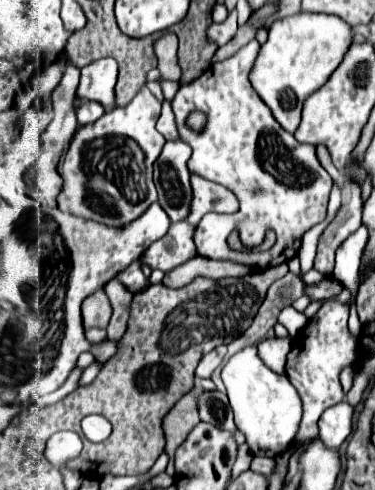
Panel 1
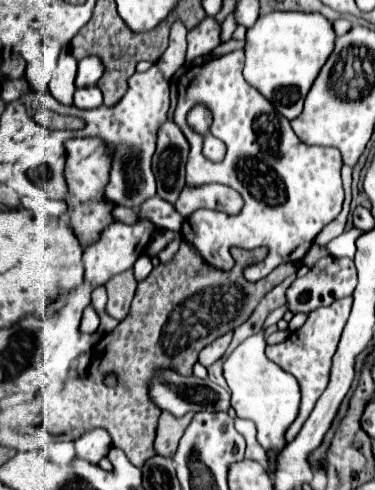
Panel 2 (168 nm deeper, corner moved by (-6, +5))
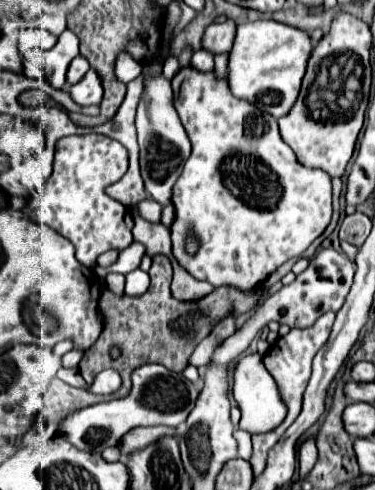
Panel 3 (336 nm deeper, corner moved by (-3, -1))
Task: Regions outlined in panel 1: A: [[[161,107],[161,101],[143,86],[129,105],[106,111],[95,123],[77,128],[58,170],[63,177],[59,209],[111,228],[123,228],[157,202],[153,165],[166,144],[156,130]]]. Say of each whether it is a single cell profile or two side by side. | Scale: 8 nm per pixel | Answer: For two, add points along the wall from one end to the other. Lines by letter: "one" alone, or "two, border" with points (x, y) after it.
A: one

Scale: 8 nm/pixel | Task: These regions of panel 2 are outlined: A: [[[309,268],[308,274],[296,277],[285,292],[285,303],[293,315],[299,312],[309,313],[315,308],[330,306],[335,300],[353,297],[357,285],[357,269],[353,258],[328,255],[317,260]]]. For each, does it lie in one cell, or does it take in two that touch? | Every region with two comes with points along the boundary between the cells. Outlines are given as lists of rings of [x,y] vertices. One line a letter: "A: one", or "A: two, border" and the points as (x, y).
A: one

